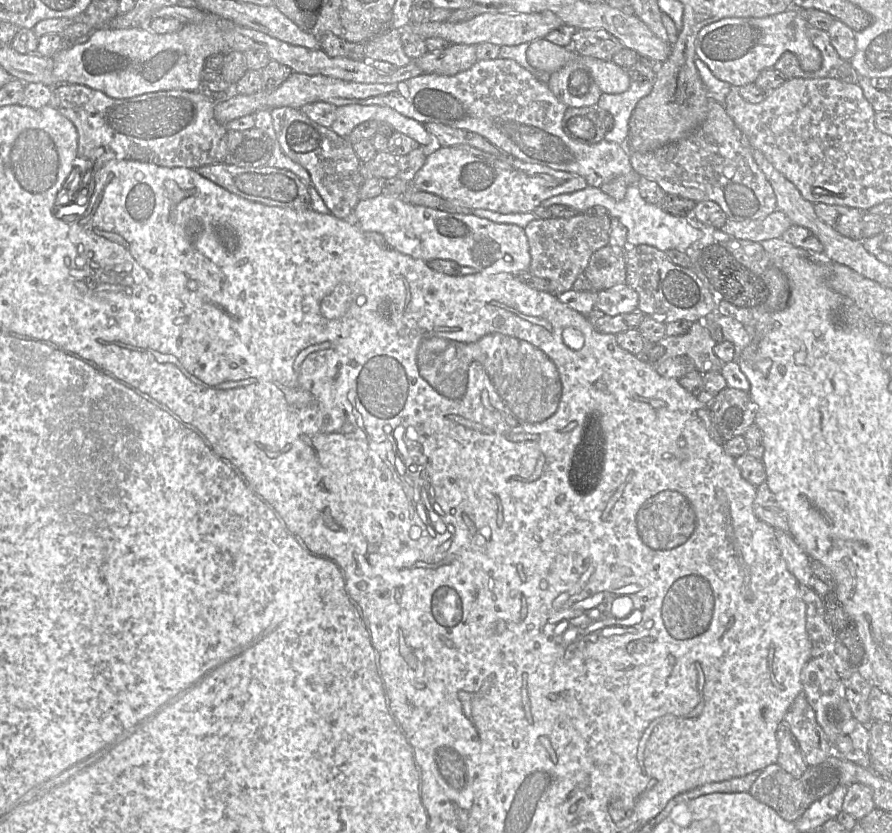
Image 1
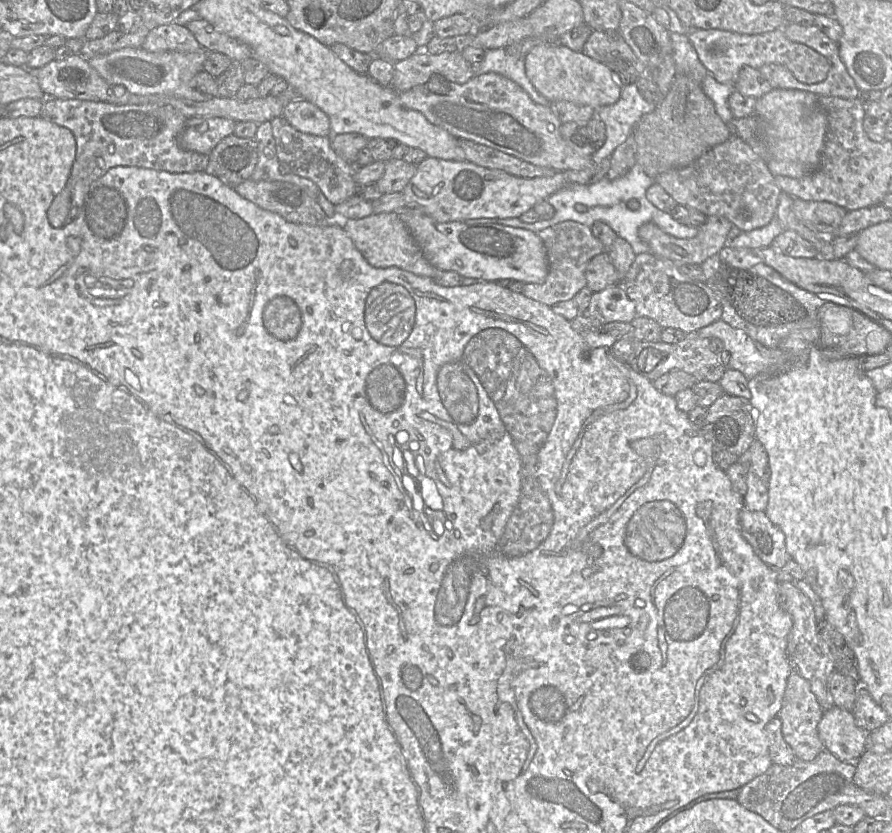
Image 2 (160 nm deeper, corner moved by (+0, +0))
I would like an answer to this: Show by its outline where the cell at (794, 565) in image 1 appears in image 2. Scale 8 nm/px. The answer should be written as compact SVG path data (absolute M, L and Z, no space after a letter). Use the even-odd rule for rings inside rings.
M744 507L739 515L742 536L759 558L773 569L782 569L792 559L786 549L785 535L766 515L765 511L751 511Z

